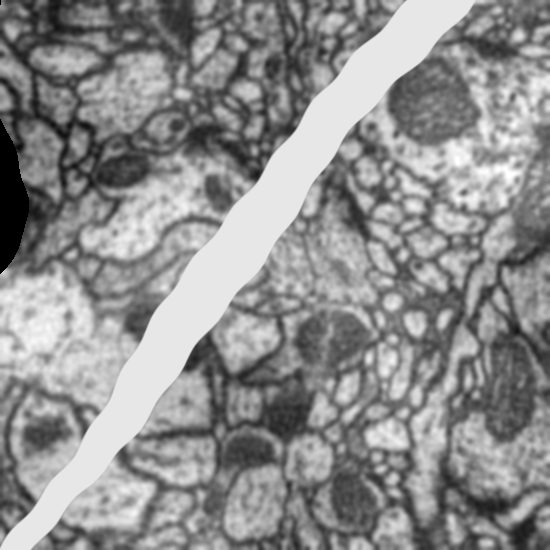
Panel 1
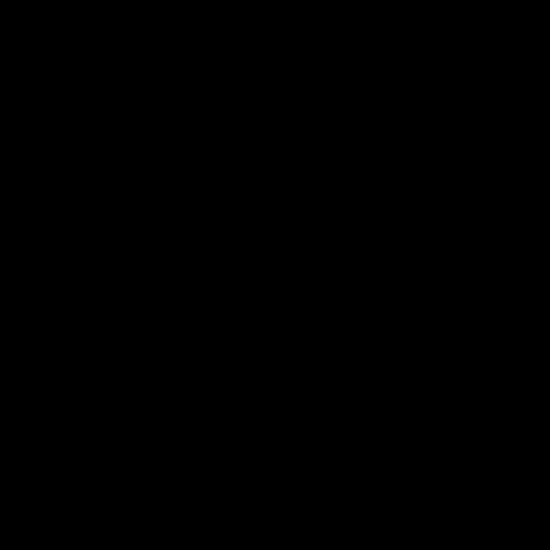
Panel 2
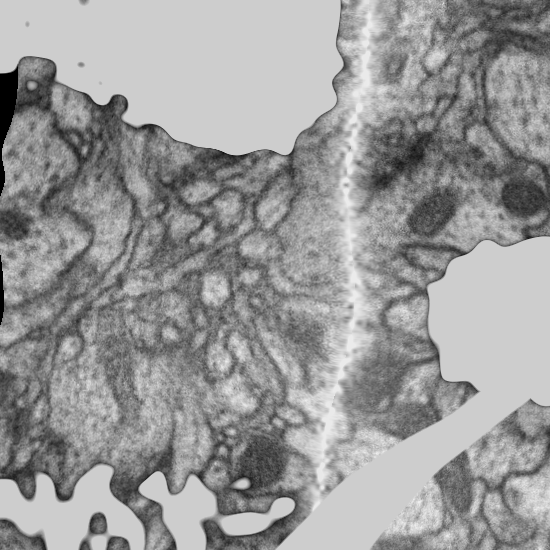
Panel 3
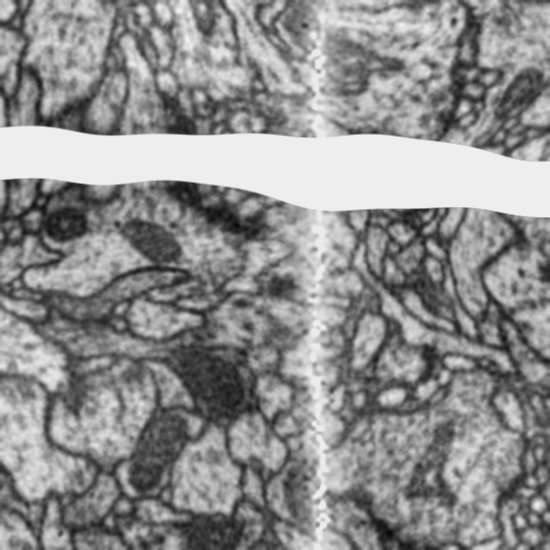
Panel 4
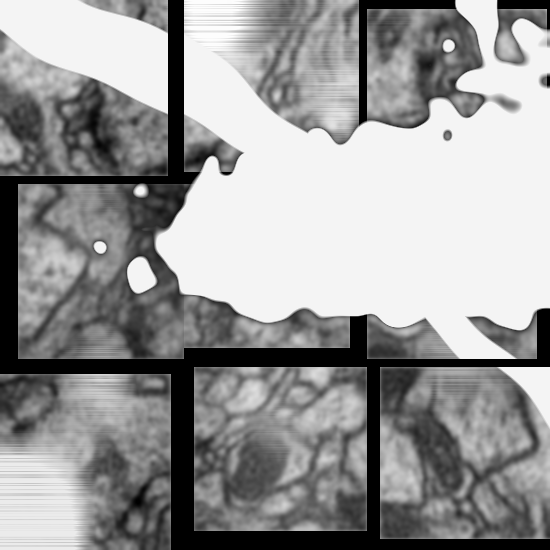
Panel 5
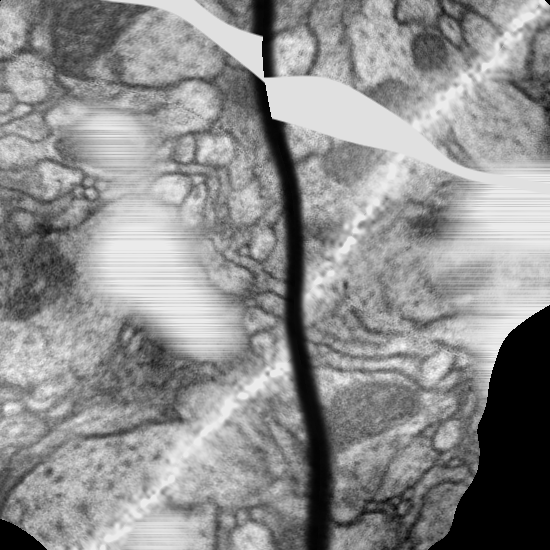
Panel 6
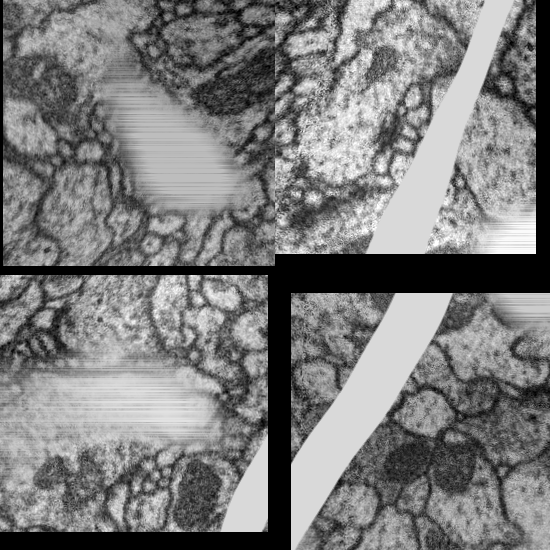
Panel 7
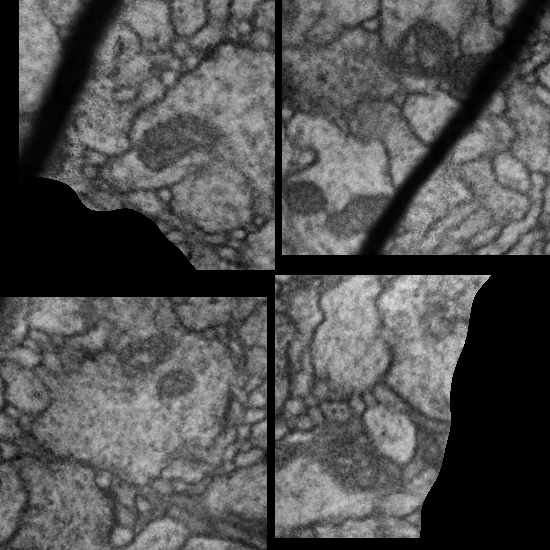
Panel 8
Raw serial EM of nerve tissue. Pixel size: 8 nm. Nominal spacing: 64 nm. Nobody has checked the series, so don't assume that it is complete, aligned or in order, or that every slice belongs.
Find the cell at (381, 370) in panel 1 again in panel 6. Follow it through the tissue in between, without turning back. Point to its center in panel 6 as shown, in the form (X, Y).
(191, 211)

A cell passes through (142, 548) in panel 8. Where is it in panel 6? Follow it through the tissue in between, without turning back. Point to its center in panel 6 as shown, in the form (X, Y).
(103, 417)

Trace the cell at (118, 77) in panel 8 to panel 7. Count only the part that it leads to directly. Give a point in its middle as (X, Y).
(281, 132)

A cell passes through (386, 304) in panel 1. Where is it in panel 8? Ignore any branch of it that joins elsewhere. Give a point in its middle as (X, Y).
(511, 172)

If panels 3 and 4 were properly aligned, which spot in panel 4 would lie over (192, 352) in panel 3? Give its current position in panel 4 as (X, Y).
(364, 417)

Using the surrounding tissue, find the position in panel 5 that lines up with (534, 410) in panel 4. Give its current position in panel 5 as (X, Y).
(9, 398)

